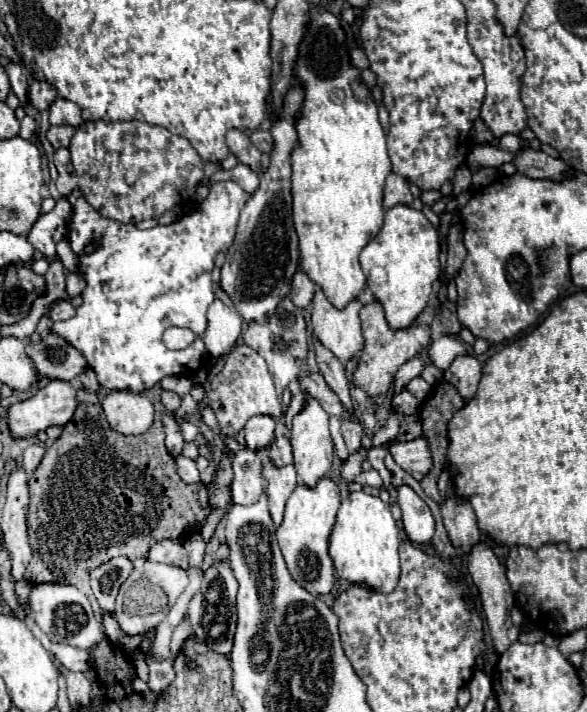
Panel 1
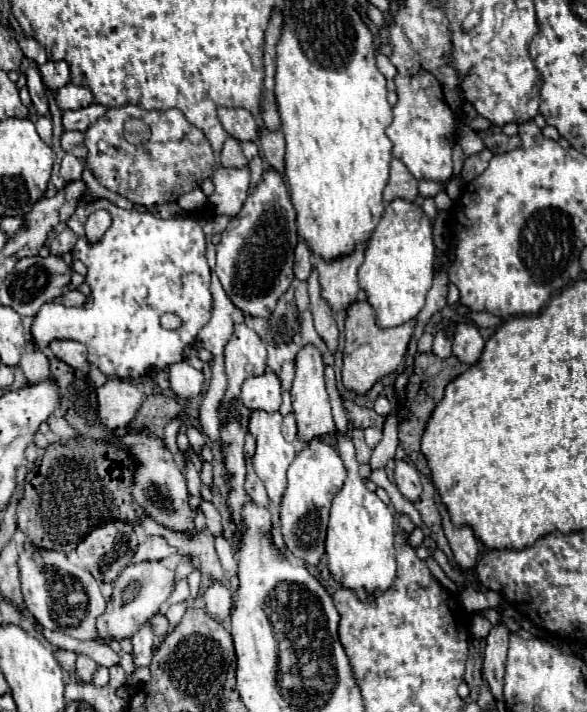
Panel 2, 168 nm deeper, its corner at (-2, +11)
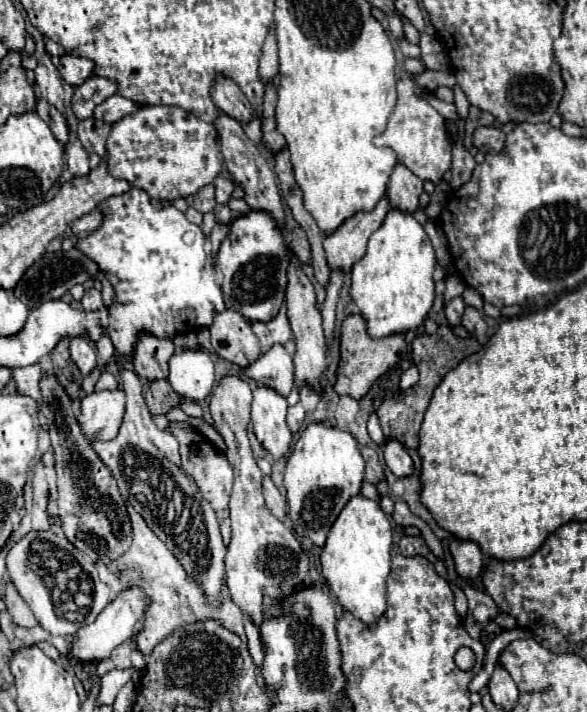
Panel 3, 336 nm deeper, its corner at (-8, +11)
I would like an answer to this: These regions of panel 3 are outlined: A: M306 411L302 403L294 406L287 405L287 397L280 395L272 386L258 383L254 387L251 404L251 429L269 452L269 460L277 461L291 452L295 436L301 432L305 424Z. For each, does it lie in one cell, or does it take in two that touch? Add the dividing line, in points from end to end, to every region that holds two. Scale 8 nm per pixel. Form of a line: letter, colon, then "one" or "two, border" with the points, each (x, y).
A: two, border (288, 406), (286, 408), (285, 423), (295, 435)

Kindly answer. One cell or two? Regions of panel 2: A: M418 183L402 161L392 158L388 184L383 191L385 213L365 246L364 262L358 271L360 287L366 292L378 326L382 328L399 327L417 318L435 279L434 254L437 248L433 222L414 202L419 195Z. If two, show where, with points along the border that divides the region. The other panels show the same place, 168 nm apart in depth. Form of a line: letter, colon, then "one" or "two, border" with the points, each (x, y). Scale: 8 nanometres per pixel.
A: two, border (413, 202), (397, 197), (385, 204)

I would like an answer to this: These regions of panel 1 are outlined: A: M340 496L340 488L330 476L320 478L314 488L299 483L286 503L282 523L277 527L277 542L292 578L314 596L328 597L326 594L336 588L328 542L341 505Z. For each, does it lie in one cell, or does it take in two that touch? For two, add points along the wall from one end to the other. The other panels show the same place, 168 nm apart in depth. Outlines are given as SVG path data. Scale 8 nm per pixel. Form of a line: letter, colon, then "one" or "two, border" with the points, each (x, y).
A: one

